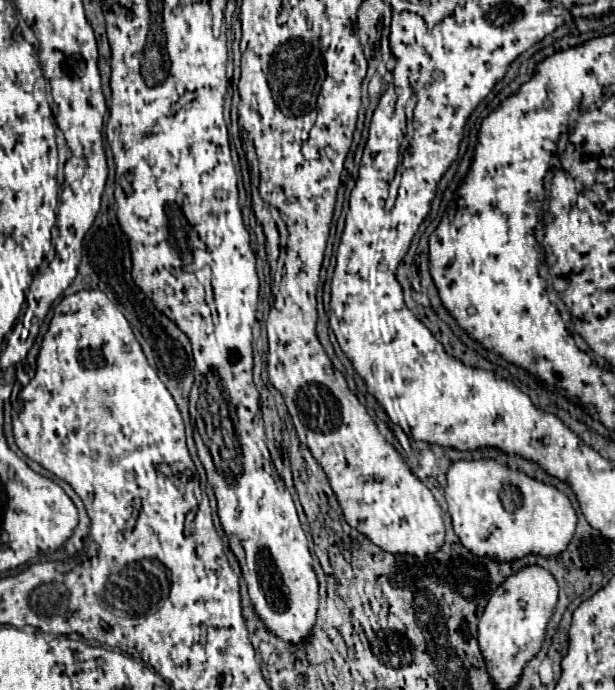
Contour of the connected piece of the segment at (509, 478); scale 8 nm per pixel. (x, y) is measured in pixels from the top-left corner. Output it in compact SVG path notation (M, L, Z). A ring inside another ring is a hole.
M495 460L453 462L447 472L445 500L453 518L453 530L461 544L475 556L491 556L491 560L519 560L527 554L545 558L559 556L567 550L577 526L577 514L563 492L521 472L509 470ZM505 486L515 486L521 498L515 488L505 490ZM501 500L505 508L513 512L507 512Z

